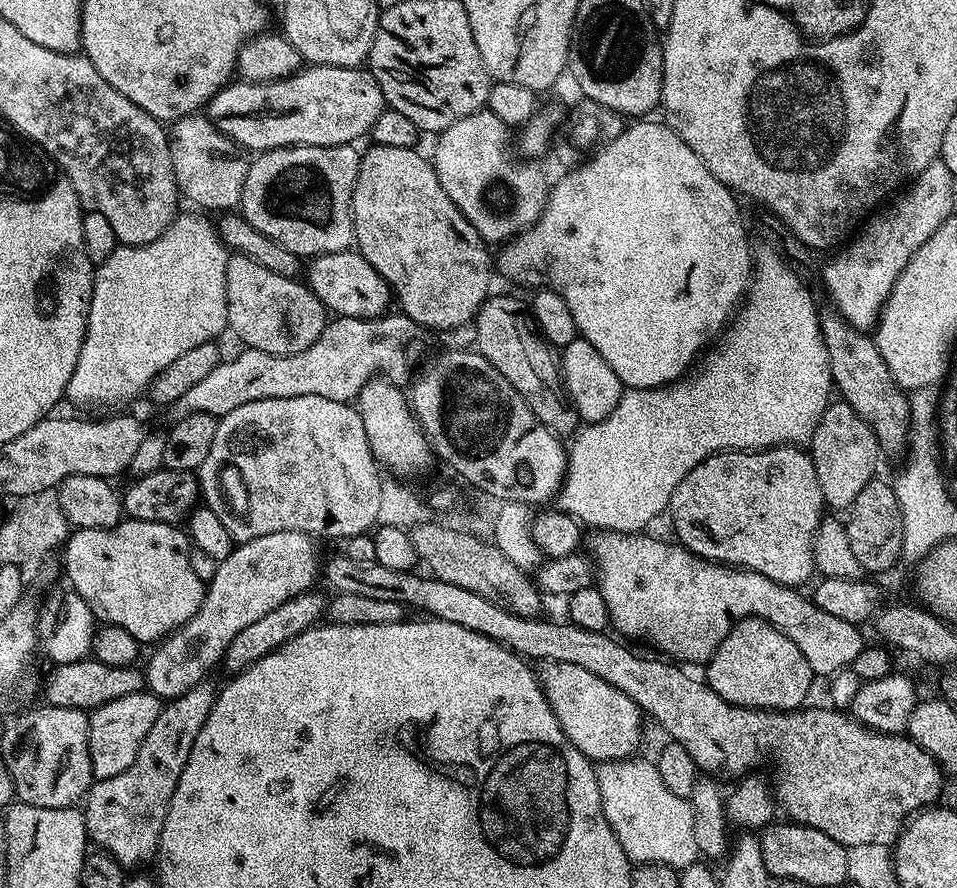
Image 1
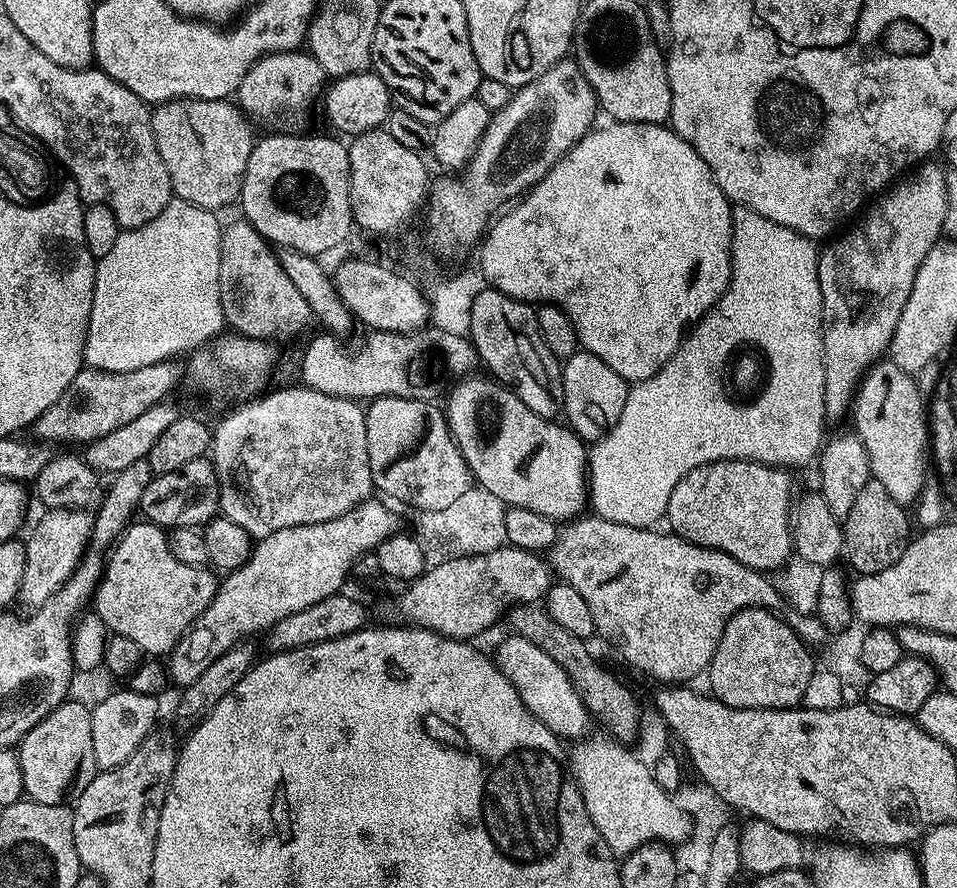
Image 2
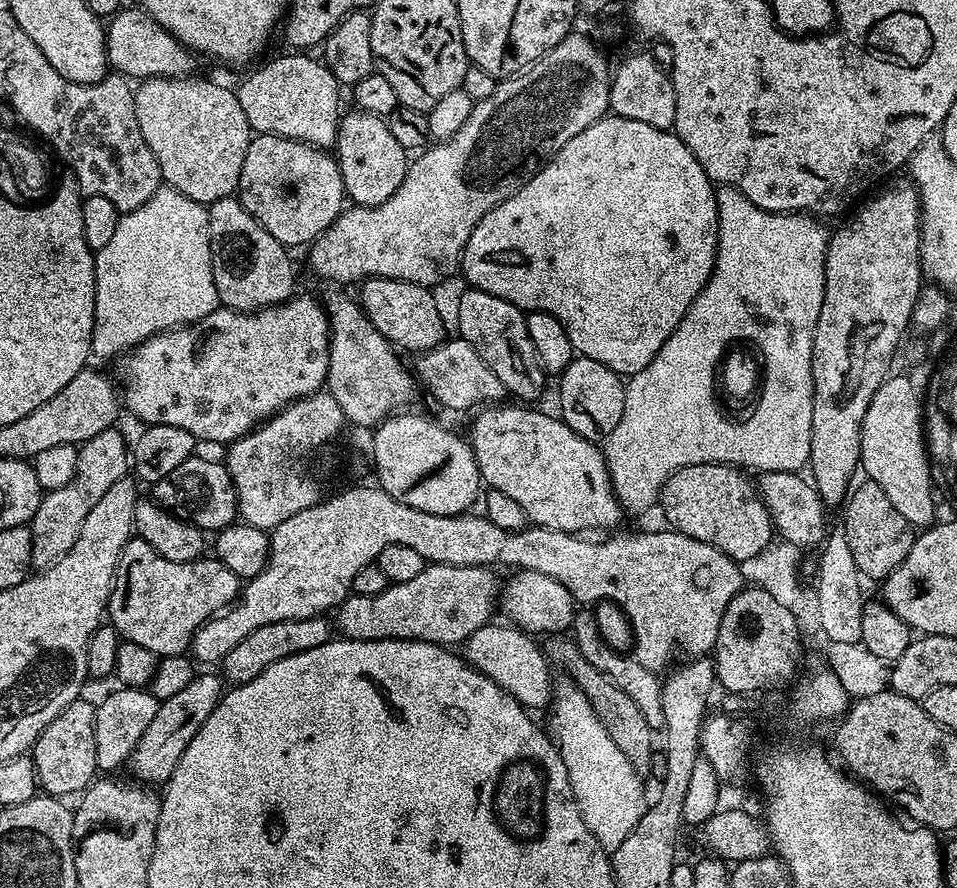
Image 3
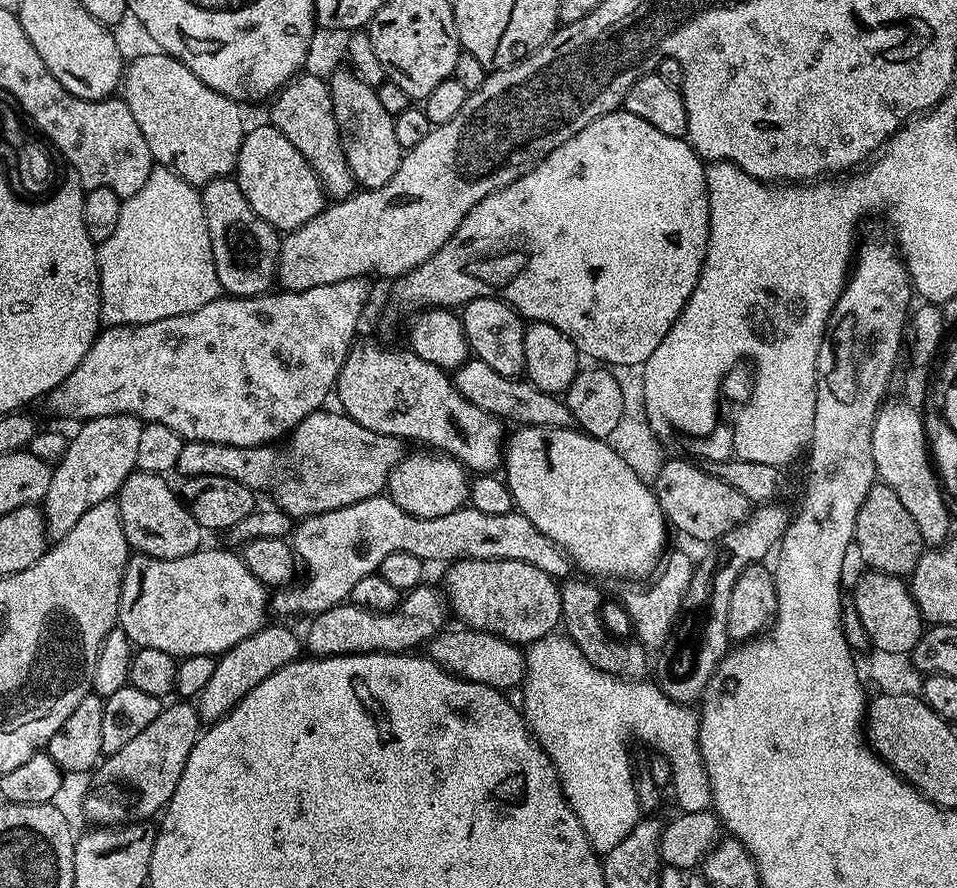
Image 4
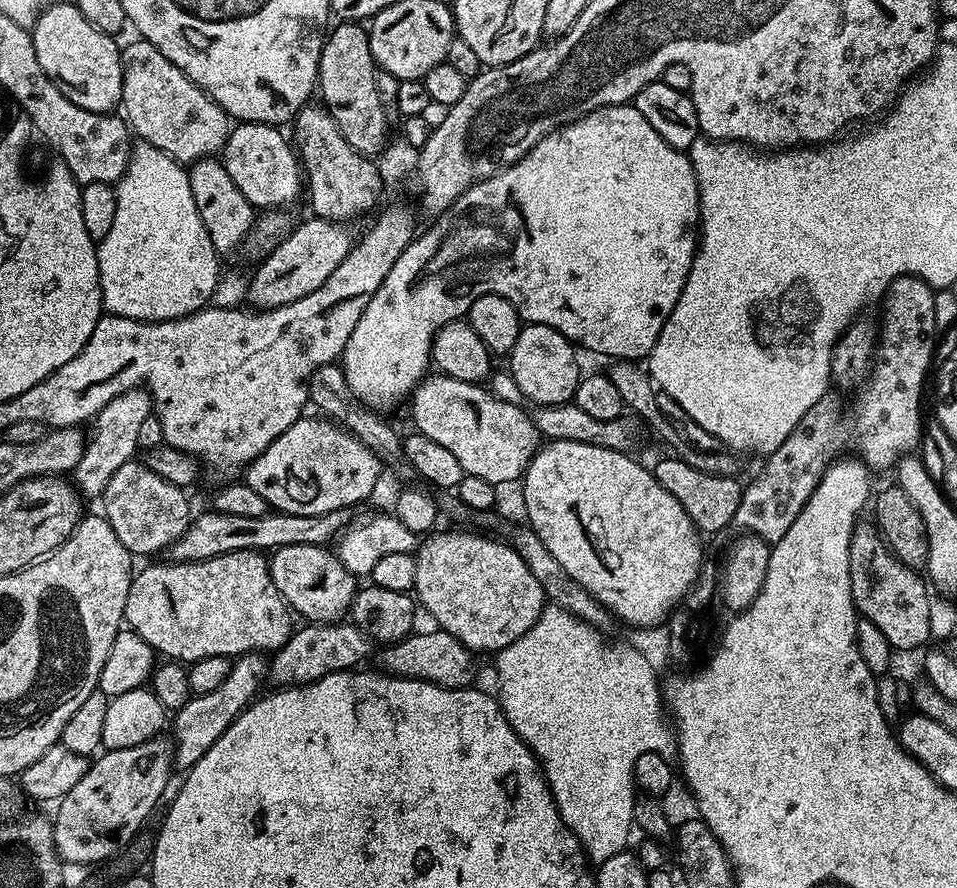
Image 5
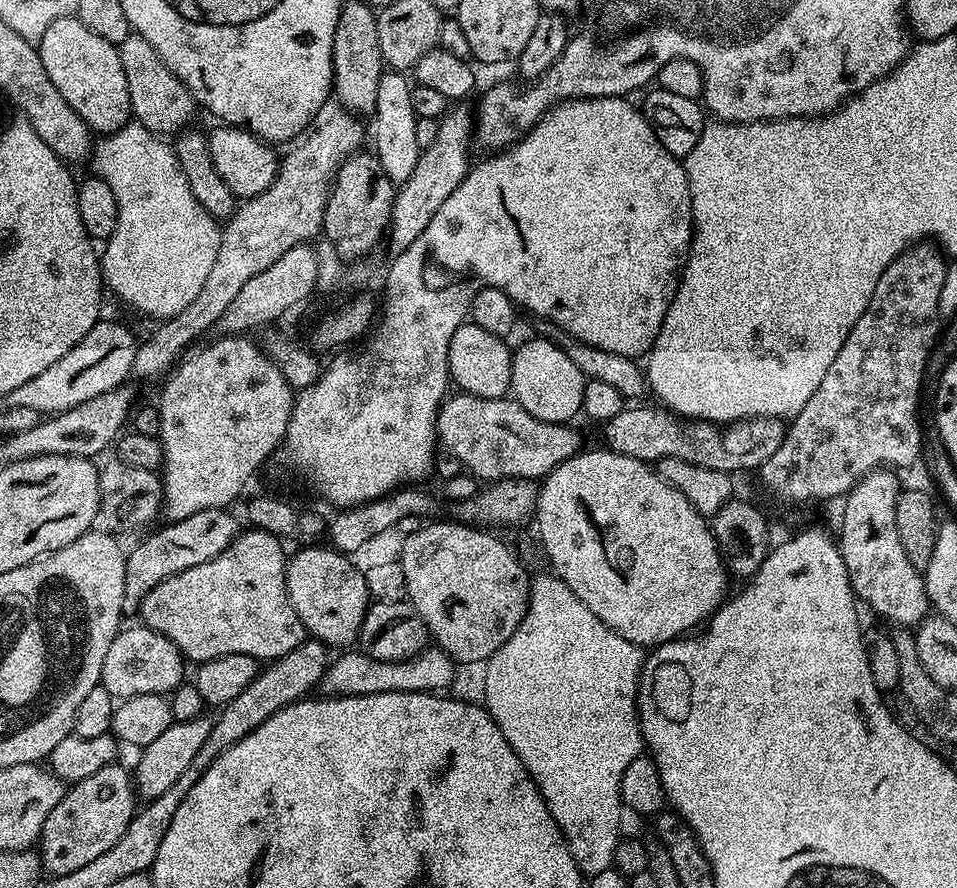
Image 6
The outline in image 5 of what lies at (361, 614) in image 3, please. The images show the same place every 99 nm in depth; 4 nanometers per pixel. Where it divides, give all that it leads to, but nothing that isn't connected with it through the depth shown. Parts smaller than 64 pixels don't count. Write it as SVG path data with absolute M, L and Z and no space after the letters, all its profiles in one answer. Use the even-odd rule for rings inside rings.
M351 622L335 624L307 623L293 631L291 638L273 653L268 664L268 678L277 687L295 687L308 684L326 674L355 669L362 660L373 653L374 646L360 628Z

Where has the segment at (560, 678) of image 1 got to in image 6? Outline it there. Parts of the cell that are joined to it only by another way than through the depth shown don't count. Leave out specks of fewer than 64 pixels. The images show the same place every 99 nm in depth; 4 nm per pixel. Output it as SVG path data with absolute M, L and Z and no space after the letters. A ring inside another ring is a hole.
M429 646L414 658L398 662L380 662L359 650L344 650L329 663L318 685L325 697L361 696L362 694L394 694L395 692L443 693L456 680L458 665L451 656L435 646Z

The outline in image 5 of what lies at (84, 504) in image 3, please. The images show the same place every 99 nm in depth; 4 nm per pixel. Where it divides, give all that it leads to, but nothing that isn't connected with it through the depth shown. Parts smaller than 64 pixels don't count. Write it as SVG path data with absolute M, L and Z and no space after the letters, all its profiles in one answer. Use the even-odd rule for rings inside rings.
M128 386L123 392L117 392L104 404L104 409L96 416L96 425L92 428L92 436L87 437L84 453L76 466L74 484L81 497L103 497L106 482L114 478L118 466L133 459L138 452L138 433L142 421L153 415L152 394L144 386Z

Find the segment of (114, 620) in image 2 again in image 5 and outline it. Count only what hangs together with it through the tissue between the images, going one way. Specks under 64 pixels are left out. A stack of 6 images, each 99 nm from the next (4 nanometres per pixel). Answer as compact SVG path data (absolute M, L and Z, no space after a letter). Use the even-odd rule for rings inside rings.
M238 550L209 560L167 563L152 564L133 575L124 611L124 624L161 657L190 666L196 660L211 656L237 658L244 653L272 654L291 638L294 616L282 594L278 594L274 578L270 578L265 553Z

